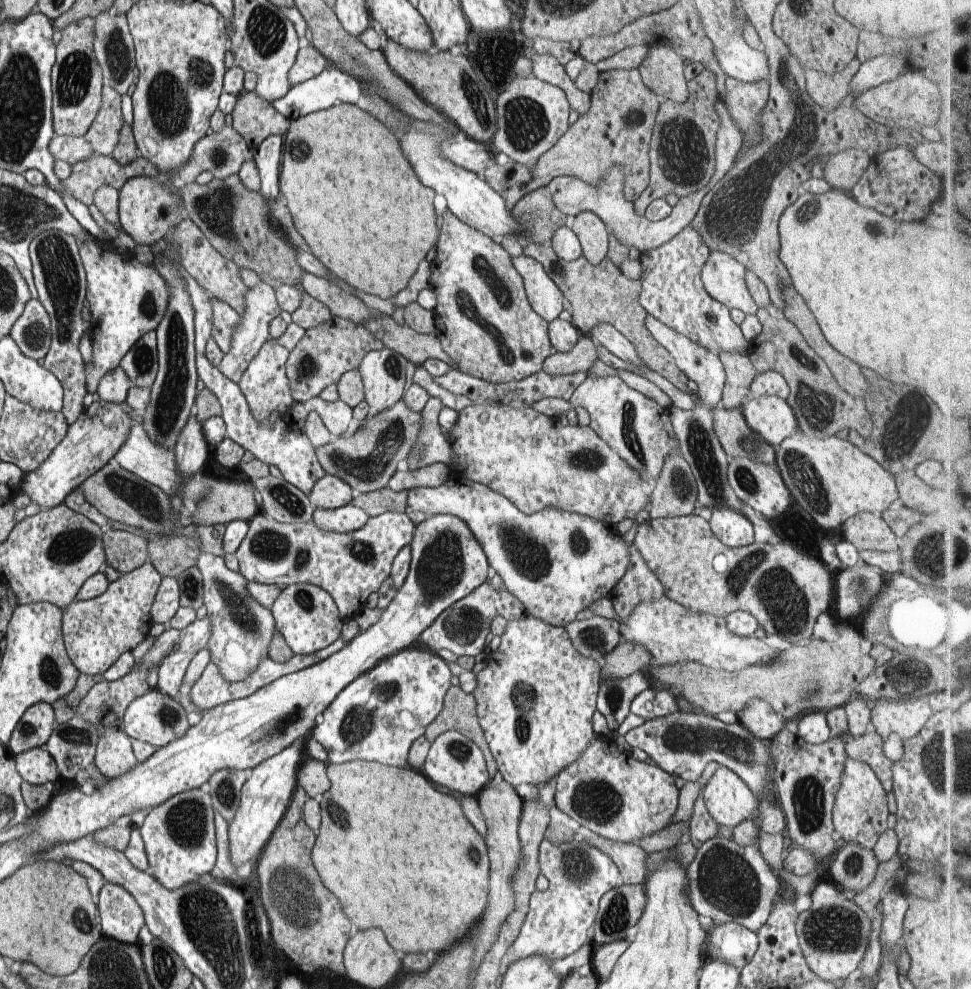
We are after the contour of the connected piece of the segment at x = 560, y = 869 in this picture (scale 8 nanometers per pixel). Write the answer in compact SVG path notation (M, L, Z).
M581 836L557 845L545 838L539 846L539 866L544 870L541 873L554 882L549 882L548 890L536 890L529 896L527 917L505 964L535 954L546 955L553 962L575 953L589 941L586 932L595 923L602 895L622 883L616 863Z

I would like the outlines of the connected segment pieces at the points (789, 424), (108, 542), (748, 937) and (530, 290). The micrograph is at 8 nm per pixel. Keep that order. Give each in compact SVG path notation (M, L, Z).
M776 395L748 398L743 417L748 426L776 451L799 426L787 399Z
M105 528L102 535L105 566L110 565L122 574L129 573L149 562L147 540L126 530Z
M737 922L714 924L707 932L710 958L741 970L749 963L759 945L757 933Z
M524 254L511 258L514 268L522 276L532 310L550 322L567 308L566 298L559 286L548 276L535 258Z

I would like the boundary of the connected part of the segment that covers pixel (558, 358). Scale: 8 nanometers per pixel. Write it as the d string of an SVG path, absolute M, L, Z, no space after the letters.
M582 334L570 351L554 351L546 360L543 370L551 375L569 375L575 372L588 373L598 360L596 344L589 334Z

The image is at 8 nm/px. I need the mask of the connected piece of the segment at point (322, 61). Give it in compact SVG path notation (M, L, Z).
M302 45L289 72L291 86L318 76L327 66L327 58L314 45Z

